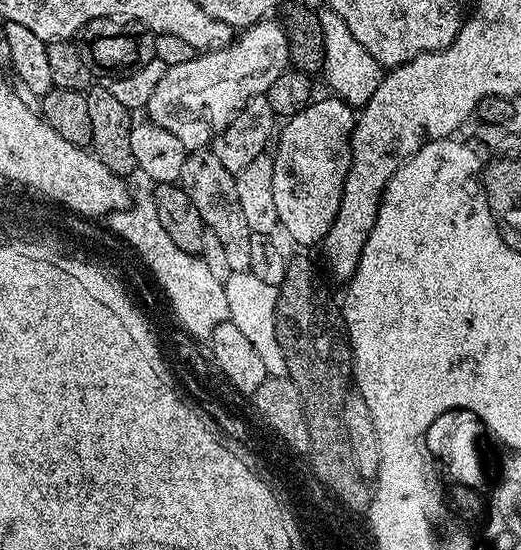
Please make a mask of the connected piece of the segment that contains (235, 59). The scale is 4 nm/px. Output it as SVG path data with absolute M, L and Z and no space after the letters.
M268 18L266 20L258 20L256 24L251 25L250 28L242 29L240 38L232 39L230 45L226 48L213 48L209 52L196 54L193 62L184 62L181 66L167 67L165 74L161 78L161 82L157 84L157 90L153 90L153 94L149 98L147 107L145 109L146 119L150 123L156 124L161 130L169 130L169 134L177 134L177 138L181 138L181 142L187 147L188 153L195 154L200 150L206 149L211 141L225 130L225 126L229 126L229 122L241 110L241 106L245 106L245 102L249 102L249 98L254 96L266 96L269 86L273 86L273 82L277 82L277 78L281 78L281 74L288 71L291 63L291 39L287 36L287 28L284 25L279 25L275 18Z

